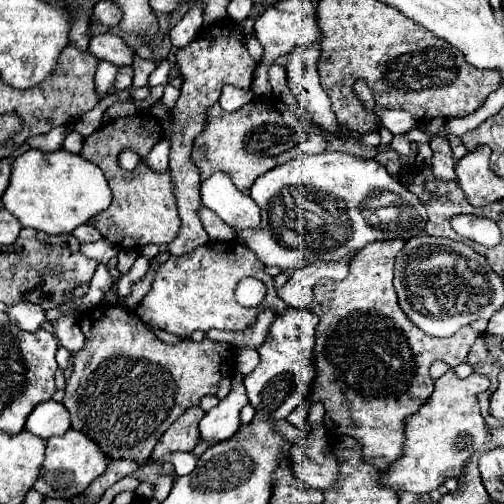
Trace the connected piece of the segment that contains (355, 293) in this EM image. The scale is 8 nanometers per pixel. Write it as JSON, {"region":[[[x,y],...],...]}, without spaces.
{"region":[[[403,240],[369,244],[369,248],[363,248],[351,258],[349,276],[345,280],[321,280],[313,288],[315,300],[309,308],[313,314],[319,316],[315,332],[315,380],[311,400],[323,402],[323,424],[327,432],[333,436],[345,434],[357,438],[363,444],[365,462],[377,466],[383,472],[403,456],[405,418],[415,414],[433,392],[433,378],[429,376],[431,364],[435,360],[441,360],[451,368],[463,364],[467,360],[469,348],[479,336],[471,326],[461,328],[455,336],[449,338],[433,338],[415,328],[415,324],[401,312],[393,288],[393,262],[401,248]]]}

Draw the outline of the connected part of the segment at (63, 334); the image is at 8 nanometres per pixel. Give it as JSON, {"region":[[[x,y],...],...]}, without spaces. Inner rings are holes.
{"region":[[[65,316],[53,322],[55,336],[59,338],[59,344],[65,346],[71,354],[77,354],[85,346],[85,336],[81,328],[77,328],[77,316]]]}

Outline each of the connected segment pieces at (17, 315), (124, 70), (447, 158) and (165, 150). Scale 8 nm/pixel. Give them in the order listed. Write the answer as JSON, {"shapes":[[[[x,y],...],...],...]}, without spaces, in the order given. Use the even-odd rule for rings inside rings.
{"shapes":[[[[29,302],[9,306],[7,314],[13,324],[17,324],[21,330],[27,330],[27,332],[37,332],[47,322],[45,310],[39,308],[37,304],[29,304]]],[[[119,67],[114,87],[116,90],[126,90],[132,85],[134,71],[132,67]]],[[[435,136],[429,142],[431,150],[433,150],[433,172],[437,178],[441,180],[453,180],[455,178],[455,160],[453,160],[453,152],[451,146],[447,142],[445,136]]],[[[161,138],[153,150],[149,152],[147,156],[147,164],[153,168],[153,170],[167,170],[169,166],[169,150],[171,150],[171,142],[167,138]]]]}

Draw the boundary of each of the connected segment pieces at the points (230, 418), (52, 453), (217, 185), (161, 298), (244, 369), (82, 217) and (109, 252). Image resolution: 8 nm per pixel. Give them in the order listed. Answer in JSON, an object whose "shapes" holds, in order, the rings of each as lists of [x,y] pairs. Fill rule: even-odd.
{"shapes":[[[[233,376],[233,388],[213,410],[209,410],[201,422],[199,432],[207,442],[219,442],[230,438],[239,429],[239,410],[247,404],[243,376]]],[[[71,428],[63,436],[53,436],[47,440],[45,464],[33,488],[49,498],[73,498],[85,492],[87,486],[107,470],[107,462],[109,458],[101,452],[101,448],[97,448],[97,444],[93,444],[85,434]]],[[[215,172],[201,182],[201,202],[235,230],[257,228],[261,222],[259,206],[251,196],[237,190],[225,172]]],[[[207,242],[195,248],[189,256],[171,256],[155,274],[151,290],[141,300],[143,310],[139,312],[151,326],[177,336],[189,336],[195,330],[245,330],[257,320],[257,314],[265,308],[275,310],[277,316],[287,312],[287,304],[277,298],[273,278],[265,274],[265,266],[257,254],[245,248],[241,242]],[[241,278],[257,278],[267,286],[267,296],[261,306],[245,308],[235,300],[235,288]]],[[[239,348],[237,350],[237,370],[247,376],[251,374],[259,364],[259,354],[253,348]]],[[[27,150],[13,160],[9,188],[3,196],[3,208],[9,210],[25,228],[33,228],[45,234],[71,234],[77,226],[87,224],[95,214],[107,210],[111,204],[111,188],[99,166],[91,164],[79,154],[71,154],[67,150],[43,152],[43,150]]],[[[104,238],[81,246],[83,254],[88,258],[97,260],[99,264],[107,264],[111,258],[118,254],[119,249],[119,246]]]]}

